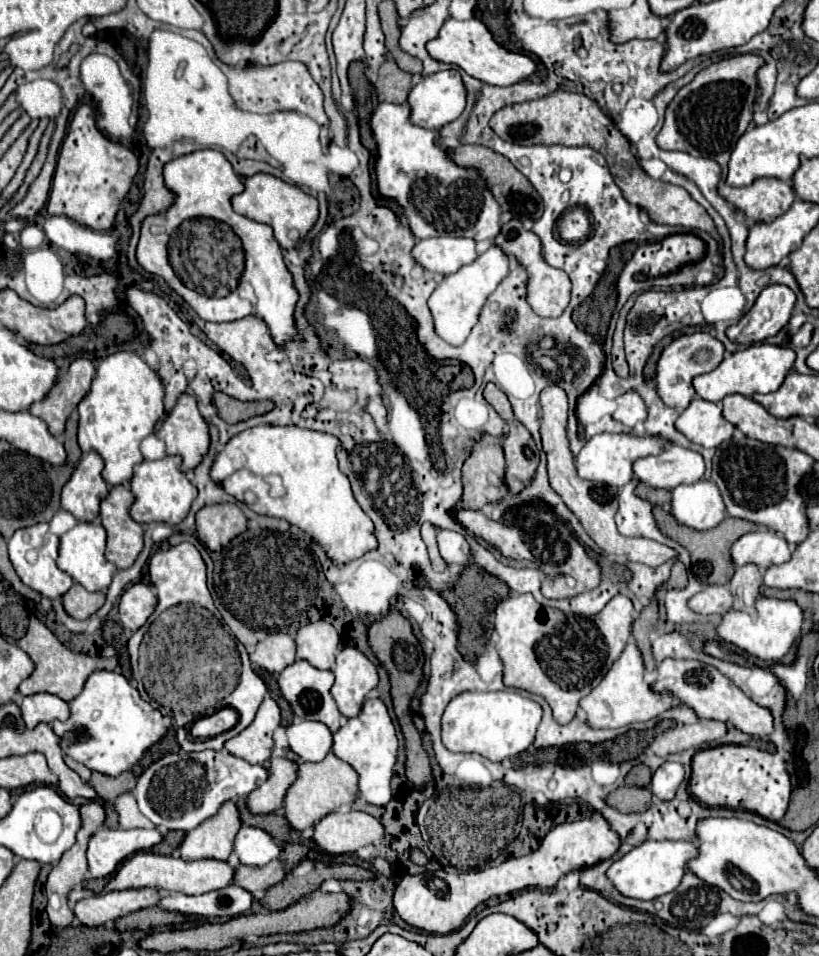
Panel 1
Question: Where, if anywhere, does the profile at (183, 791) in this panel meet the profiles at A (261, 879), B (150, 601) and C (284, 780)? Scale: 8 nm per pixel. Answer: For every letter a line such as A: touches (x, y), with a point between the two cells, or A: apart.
A: apart
B: apart
C: touches (261, 783)

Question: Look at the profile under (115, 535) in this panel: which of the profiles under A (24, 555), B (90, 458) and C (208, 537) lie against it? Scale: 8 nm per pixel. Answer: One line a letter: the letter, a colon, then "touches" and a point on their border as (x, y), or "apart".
A: apart
B: touches (99, 504)
C: apart

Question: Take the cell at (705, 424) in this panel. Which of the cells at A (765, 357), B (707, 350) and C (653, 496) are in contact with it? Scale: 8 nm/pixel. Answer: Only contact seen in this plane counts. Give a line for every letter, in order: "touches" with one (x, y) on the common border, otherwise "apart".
A: touches (707, 400)
B: touches (688, 404)
C: apart

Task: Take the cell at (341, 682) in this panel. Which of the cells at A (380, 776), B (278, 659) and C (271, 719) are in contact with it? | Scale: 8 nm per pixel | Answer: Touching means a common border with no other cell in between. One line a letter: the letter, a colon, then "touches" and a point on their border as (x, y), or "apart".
A: touches (359, 711)
B: apart
C: apart

